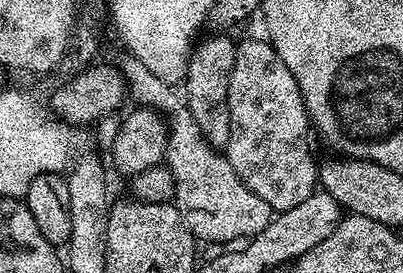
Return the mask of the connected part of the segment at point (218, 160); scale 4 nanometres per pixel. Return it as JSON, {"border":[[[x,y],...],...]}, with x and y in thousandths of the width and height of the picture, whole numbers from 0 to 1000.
{"border":[[[437,319],[424,330],[424,388],[407,403],[424,410],[424,447],[414,458],[424,520],[414,520],[404,601],[434,652],[427,744],[437,747],[469,846],[491,883],[521,879],[536,901],[596,861],[630,868],[645,857],[677,810],[677,762],[598,663],[568,604],[566,571],[514,524],[494,462],[484,462],[469,385],[444,359]]]}

